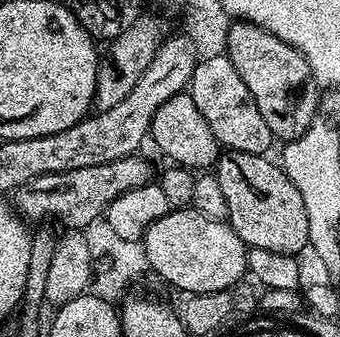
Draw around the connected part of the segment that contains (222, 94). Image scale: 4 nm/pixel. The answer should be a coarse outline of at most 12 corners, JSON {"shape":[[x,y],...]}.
{"shape":[[228,55],[187,91],[222,148],[265,155],[271,129]]}

